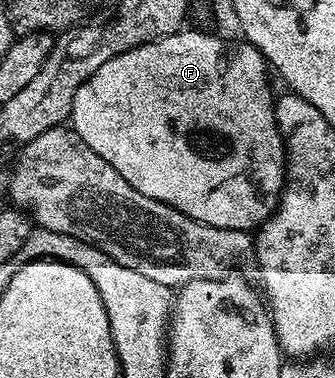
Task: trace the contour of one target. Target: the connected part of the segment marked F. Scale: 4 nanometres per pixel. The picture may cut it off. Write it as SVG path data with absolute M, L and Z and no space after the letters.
M188 31L175 32L172 36L118 54L110 58L110 62L102 62L102 66L98 66L98 70L94 70L94 74L90 74L90 78L86 78L82 86L78 86L78 94L74 94L70 127L84 139L90 150L94 150L94 154L98 154L98 158L106 158L106 162L110 162L110 166L114 166L114 170L118 170L118 174L122 174L122 178L126 178L126 182L134 186L134 190L142 190L146 198L166 202L206 226L251 233L272 217L280 203L280 193L284 191L286 140L280 135L280 127L276 125L274 91L268 85L270 65L263 54L250 43L239 42L240 44L232 44L228 48L227 42L220 36Z

